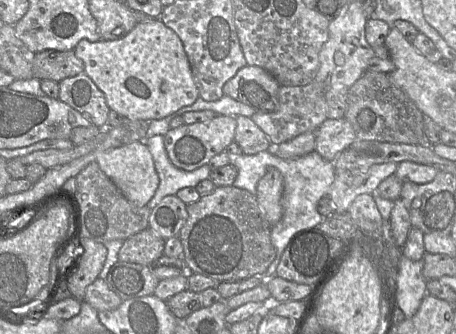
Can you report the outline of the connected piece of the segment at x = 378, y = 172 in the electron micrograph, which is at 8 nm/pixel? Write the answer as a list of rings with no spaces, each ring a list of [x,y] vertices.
[[[393,162],[375,164],[368,169],[335,171],[335,180],[328,194],[335,205],[335,212],[347,213],[355,198],[361,194],[373,195],[380,183],[397,171],[398,164]]]

